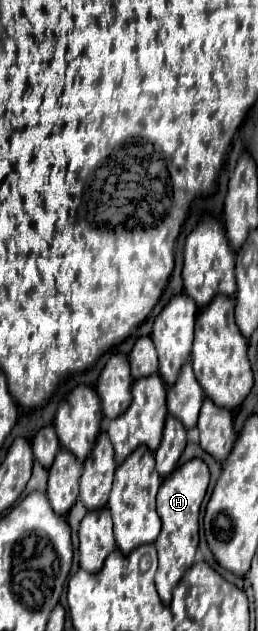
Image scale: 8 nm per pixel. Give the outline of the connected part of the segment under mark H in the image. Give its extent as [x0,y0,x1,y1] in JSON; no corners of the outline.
[156,458,210,606]

